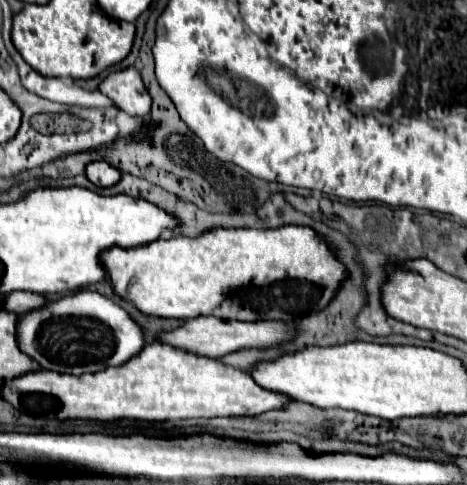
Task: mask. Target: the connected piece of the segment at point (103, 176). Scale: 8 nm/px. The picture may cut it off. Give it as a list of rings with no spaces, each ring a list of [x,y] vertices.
[[[100,160],[100,162],[90,162],[86,166],[86,178],[96,186],[106,188],[106,186],[114,186],[120,180],[120,172],[114,166]]]

